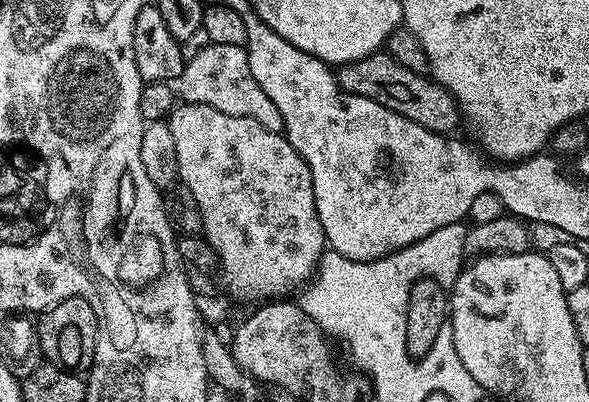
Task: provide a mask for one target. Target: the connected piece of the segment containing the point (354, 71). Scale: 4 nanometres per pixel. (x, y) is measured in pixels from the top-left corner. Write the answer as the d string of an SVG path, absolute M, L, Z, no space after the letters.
M384 51L372 53L363 59L348 61L336 70L335 76L342 93L371 99L379 103L379 107L387 107L419 123L419 127L427 127L432 133L452 134L452 129L457 125L457 117L459 121L457 102L442 85L437 84L432 76L425 73L407 71L407 67L395 63L395 59L391 59Z

